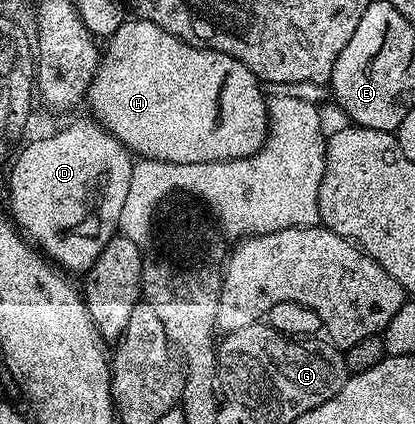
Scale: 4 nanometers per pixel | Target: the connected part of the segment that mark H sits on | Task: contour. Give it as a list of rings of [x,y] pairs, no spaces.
[[[132,17],[130,20],[125,20],[119,25],[117,32],[112,38],[106,39],[105,49],[102,51],[99,59],[99,70],[96,72],[95,79],[91,81],[91,86],[87,90],[85,102],[86,105],[91,105],[90,117],[94,121],[100,122],[122,146],[126,146],[128,150],[134,152],[139,158],[165,160],[173,164],[227,162],[231,158],[251,157],[252,154],[256,154],[263,147],[263,143],[268,139],[267,98],[265,93],[263,94],[262,88],[264,89],[260,79],[256,78],[253,72],[249,72],[249,68],[245,68],[245,64],[241,64],[241,60],[237,60],[225,52],[202,50],[199,46],[191,46],[187,42],[180,42],[177,36],[157,28],[157,24],[146,22],[144,18]]]

